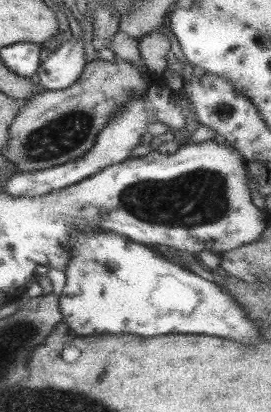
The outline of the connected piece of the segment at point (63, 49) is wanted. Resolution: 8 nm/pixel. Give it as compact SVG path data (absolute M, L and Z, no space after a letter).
M70 36L66 43L50 52L34 75L39 90L62 90L76 82L87 64L83 55L83 43L82 37L75 40Z

